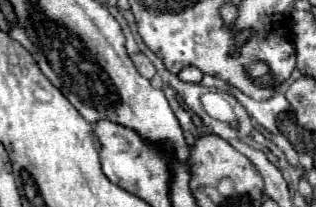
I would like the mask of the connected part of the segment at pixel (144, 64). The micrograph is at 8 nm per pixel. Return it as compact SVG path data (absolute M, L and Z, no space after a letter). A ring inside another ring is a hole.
M132 54L132 62L136 66L136 70L144 76L144 78L152 78L156 74L154 64L144 56L144 54Z

